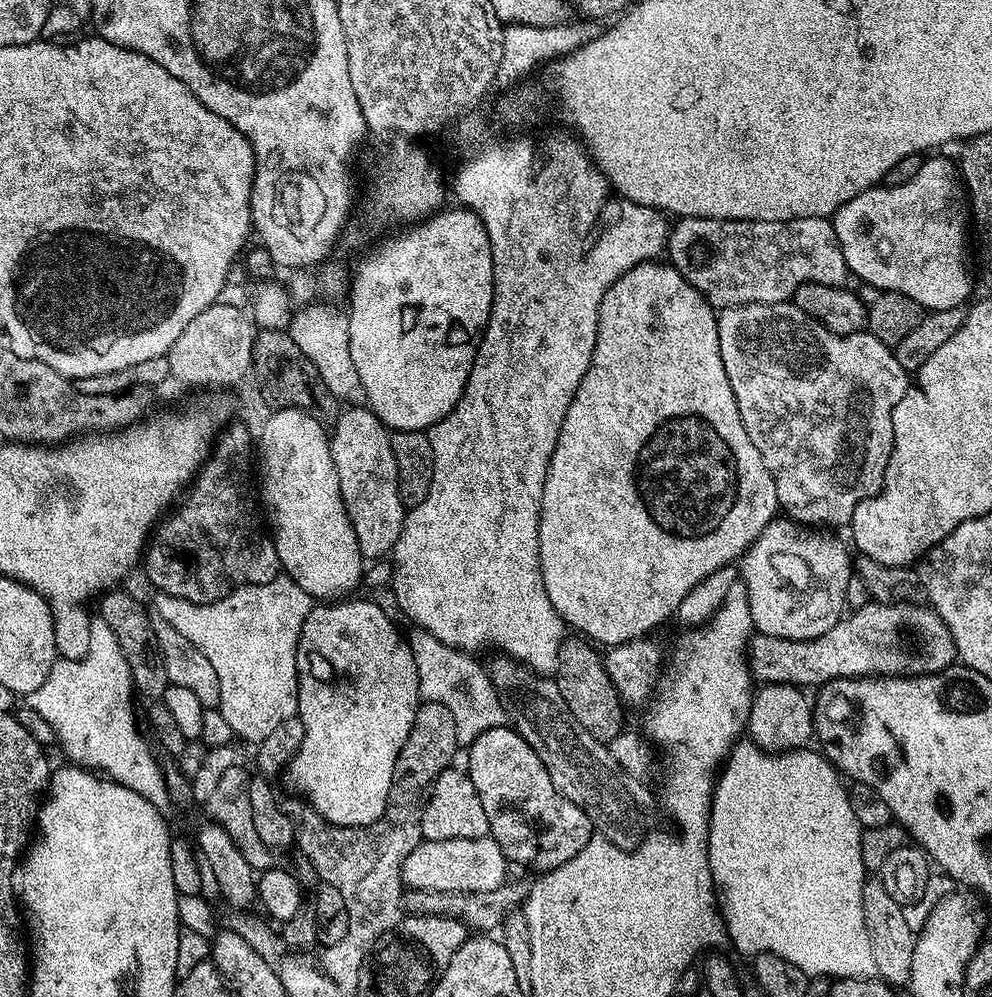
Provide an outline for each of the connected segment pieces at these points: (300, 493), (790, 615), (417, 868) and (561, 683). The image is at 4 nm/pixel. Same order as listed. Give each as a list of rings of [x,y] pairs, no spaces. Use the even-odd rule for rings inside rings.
[[[277,408],[271,413],[272,417],[261,426],[260,432],[258,428],[258,468],[264,471],[264,477],[259,477],[258,492],[262,497],[263,507],[266,509],[266,520],[270,525],[272,533],[272,541],[276,543],[278,550],[278,558],[283,575],[287,576],[298,586],[302,586],[302,590],[306,590],[306,594],[312,596],[316,602],[336,602],[341,598],[347,597],[360,584],[360,575],[364,572],[364,564],[366,558],[360,553],[358,546],[358,538],[354,534],[354,526],[348,517],[346,506],[342,502],[342,494],[338,486],[338,470],[334,470],[334,458],[332,457],[332,445],[330,443],[329,433],[326,431],[325,425],[319,424],[314,418],[310,418],[310,414],[306,414],[302,410],[294,410],[293,408]]]
[[[777,518],[744,551],[738,561],[738,576],[748,587],[750,618],[757,633],[813,640],[826,634],[845,615],[844,595],[854,575],[854,560],[848,557],[849,545],[828,532]]]
[[[491,835],[477,840],[454,838],[453,840],[421,839],[420,845],[406,858],[400,871],[409,889],[442,890],[443,892],[485,892],[498,890],[504,883],[504,876],[510,869],[509,861],[498,842]]]
[[[569,635],[558,646],[558,666],[554,679],[558,690],[564,699],[568,713],[576,719],[586,730],[588,736],[595,740],[610,741],[626,728],[624,723],[625,705],[616,693],[616,688],[610,682],[608,671],[604,668],[604,661],[587,639],[579,635]]]

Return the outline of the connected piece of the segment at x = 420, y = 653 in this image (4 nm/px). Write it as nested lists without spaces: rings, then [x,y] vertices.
[[[413,629],[408,641],[418,667],[419,692],[426,702],[438,702],[446,706],[454,717],[455,738],[459,747],[468,748],[486,730],[503,727],[507,712],[499,689],[489,671],[480,666],[476,658],[459,649],[446,646],[440,639],[424,629]]]

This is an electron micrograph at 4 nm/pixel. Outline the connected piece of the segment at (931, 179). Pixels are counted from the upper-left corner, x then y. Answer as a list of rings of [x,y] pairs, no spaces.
[[[936,156],[925,159],[923,166],[918,170],[918,174],[914,174],[914,178],[910,178],[910,182],[902,182],[902,186],[877,186],[866,190],[862,194],[858,194],[858,198],[850,198],[850,202],[846,202],[833,216],[832,229],[836,235],[838,246],[844,255],[844,261],[848,267],[849,273],[853,277],[857,276],[860,280],[865,280],[870,287],[876,288],[880,292],[897,292],[898,294],[906,294],[906,298],[914,298],[914,302],[918,302],[926,310],[937,312],[938,310],[950,310],[951,308],[959,308],[969,303],[968,295],[972,292],[972,276],[974,280],[974,272],[968,269],[968,240],[970,244],[970,204],[966,199],[966,189],[962,183],[962,177],[958,171],[957,165],[952,164],[944,156]]]

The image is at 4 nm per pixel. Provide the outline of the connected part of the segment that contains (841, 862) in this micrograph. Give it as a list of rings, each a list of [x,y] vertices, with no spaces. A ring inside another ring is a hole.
[[[737,742],[732,747],[732,752],[722,765],[722,771],[719,773],[718,779],[712,789],[712,813],[710,814],[710,822],[708,823],[708,865],[712,871],[710,877],[711,883],[715,884],[718,893],[718,903],[720,905],[720,914],[724,917],[724,930],[727,939],[732,940],[732,944],[741,952],[745,958],[751,958],[757,952],[769,952],[770,954],[778,954],[778,958],[786,958],[786,962],[798,966],[798,970],[802,970],[809,978],[820,978],[816,976],[832,976],[831,978],[843,978],[845,980],[871,980],[876,976],[876,967],[874,966],[874,958],[870,954],[870,938],[866,934],[866,918],[862,918],[862,890],[866,879],[866,869],[862,862],[862,842],[860,841],[860,833],[862,831],[858,818],[854,818],[854,806],[850,806],[850,798],[848,797],[848,788],[842,779],[841,773],[835,764],[828,759],[827,756],[819,751],[812,752],[808,748],[797,748],[794,752],[778,752],[770,753],[762,751],[756,744],[751,742]]]

